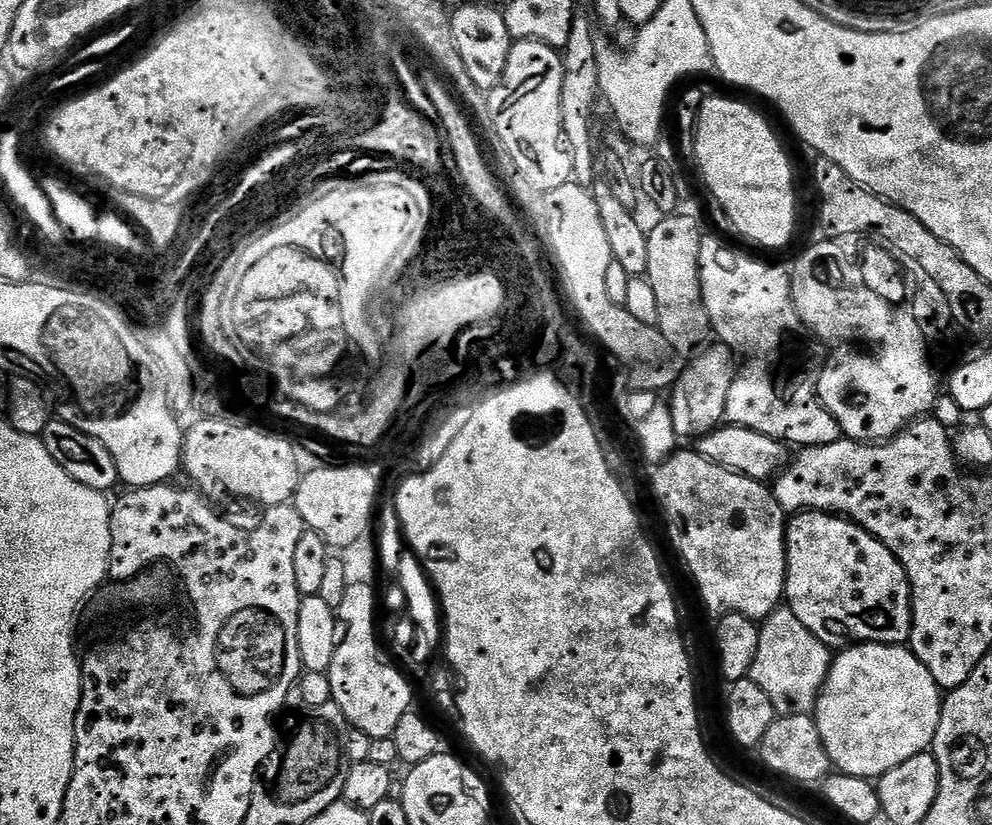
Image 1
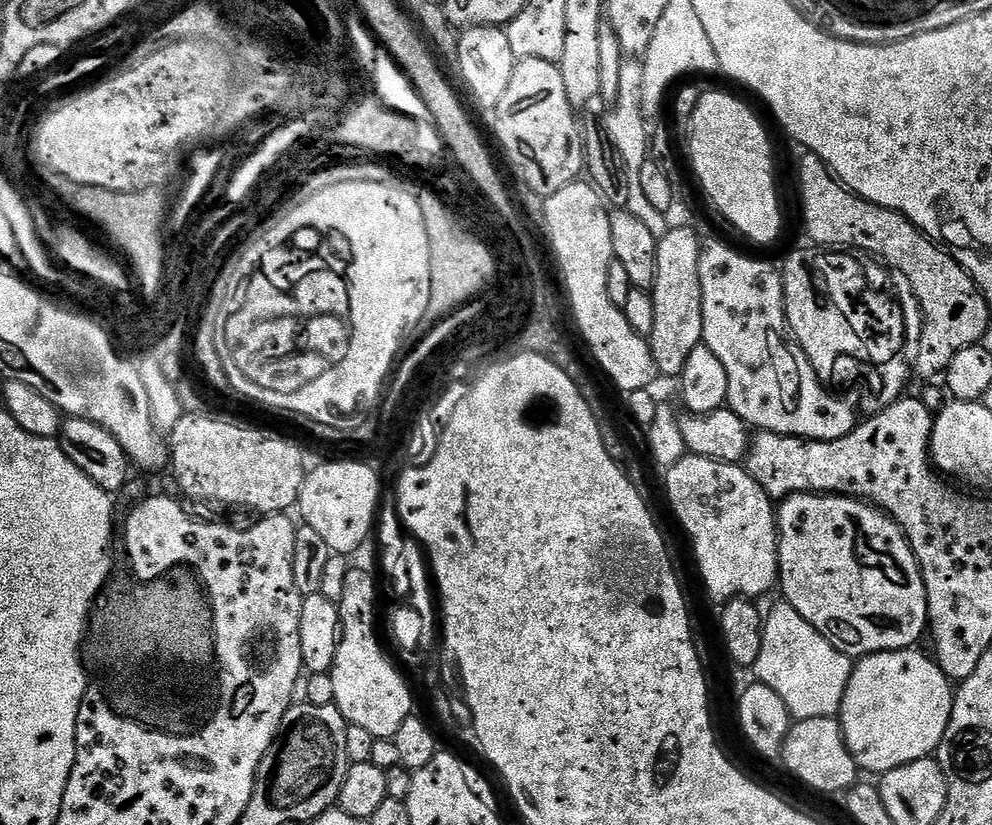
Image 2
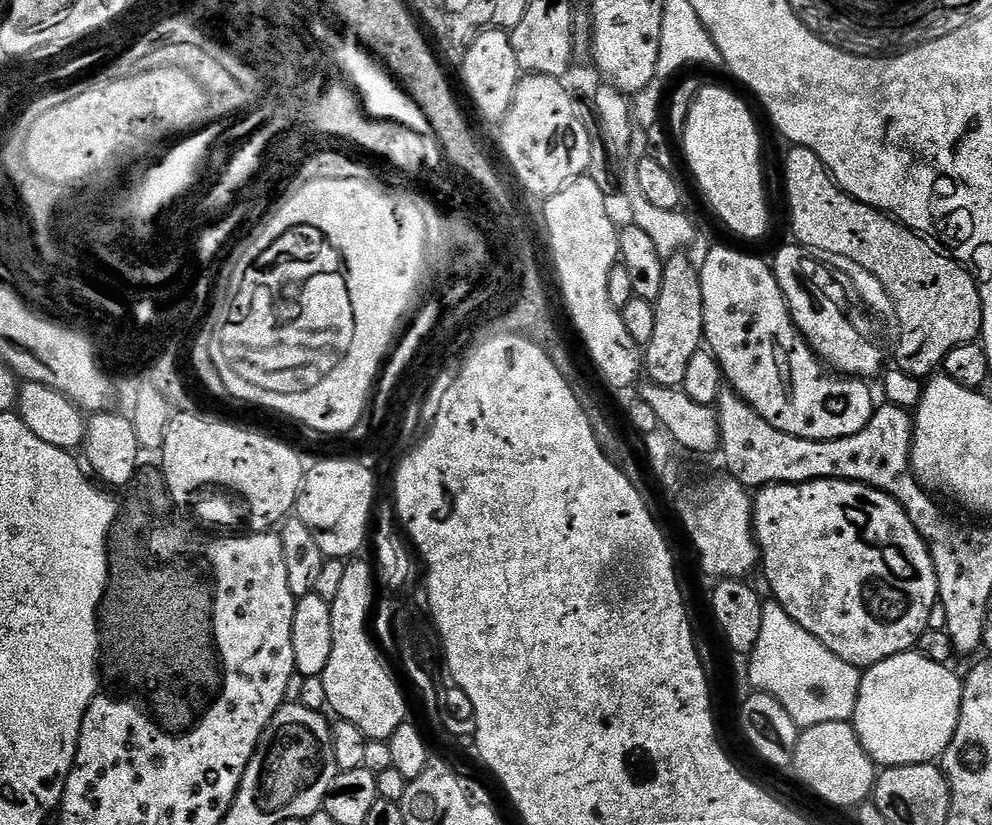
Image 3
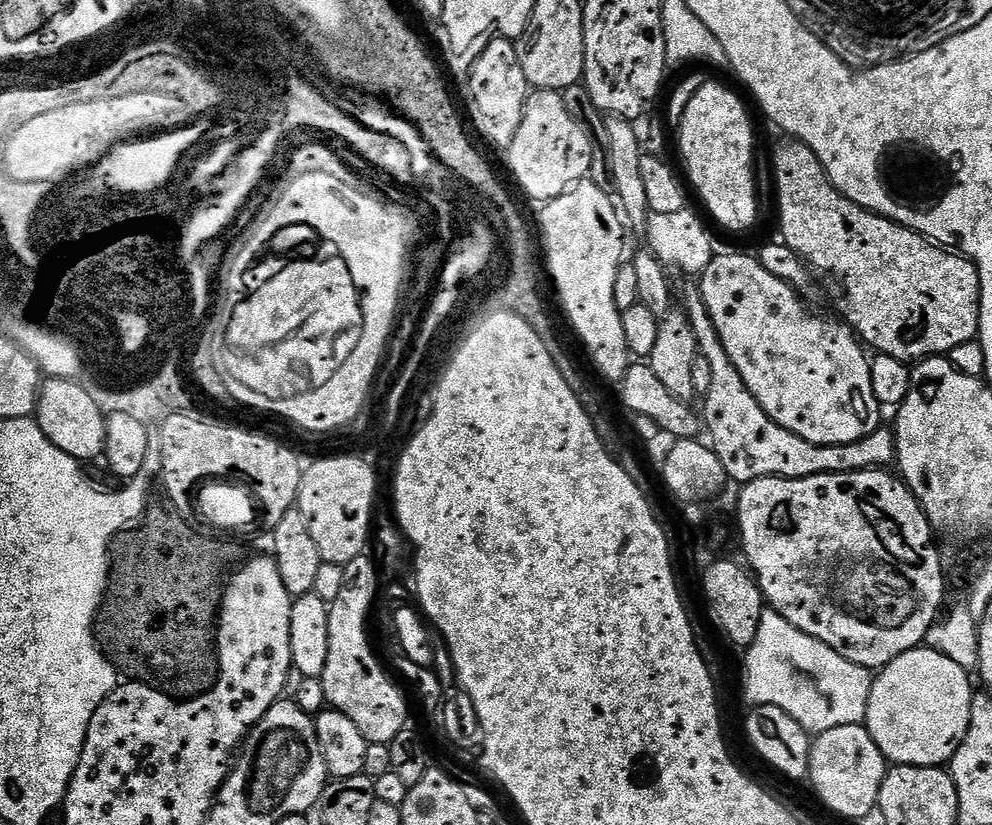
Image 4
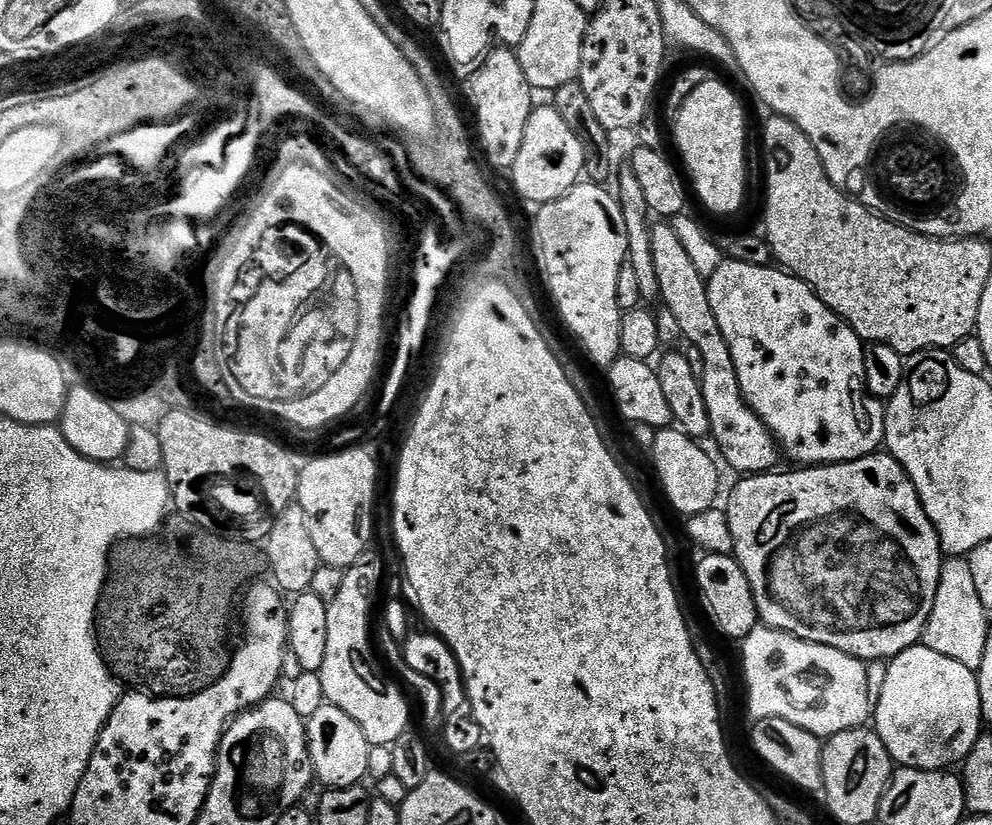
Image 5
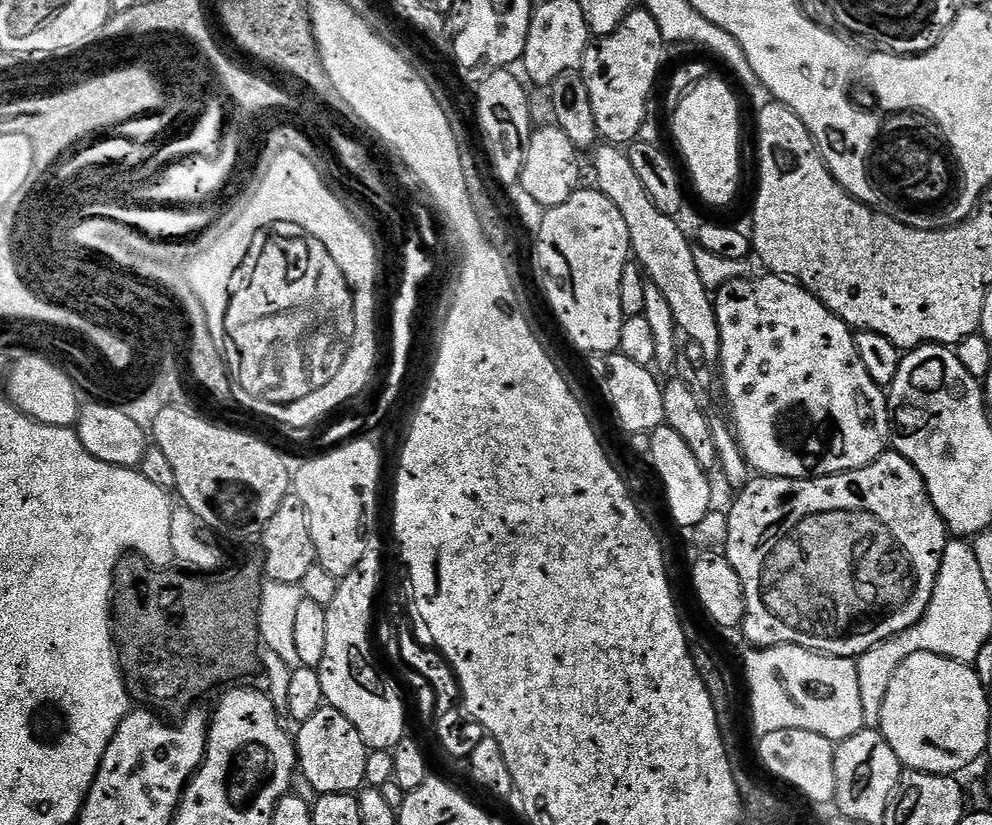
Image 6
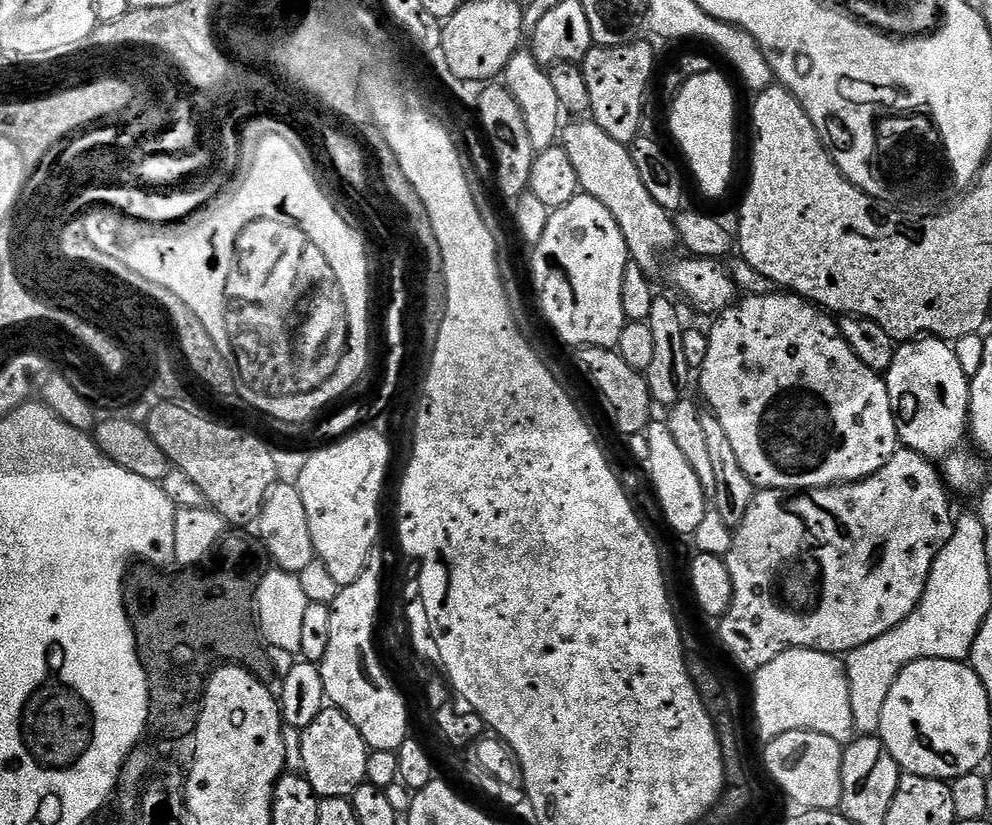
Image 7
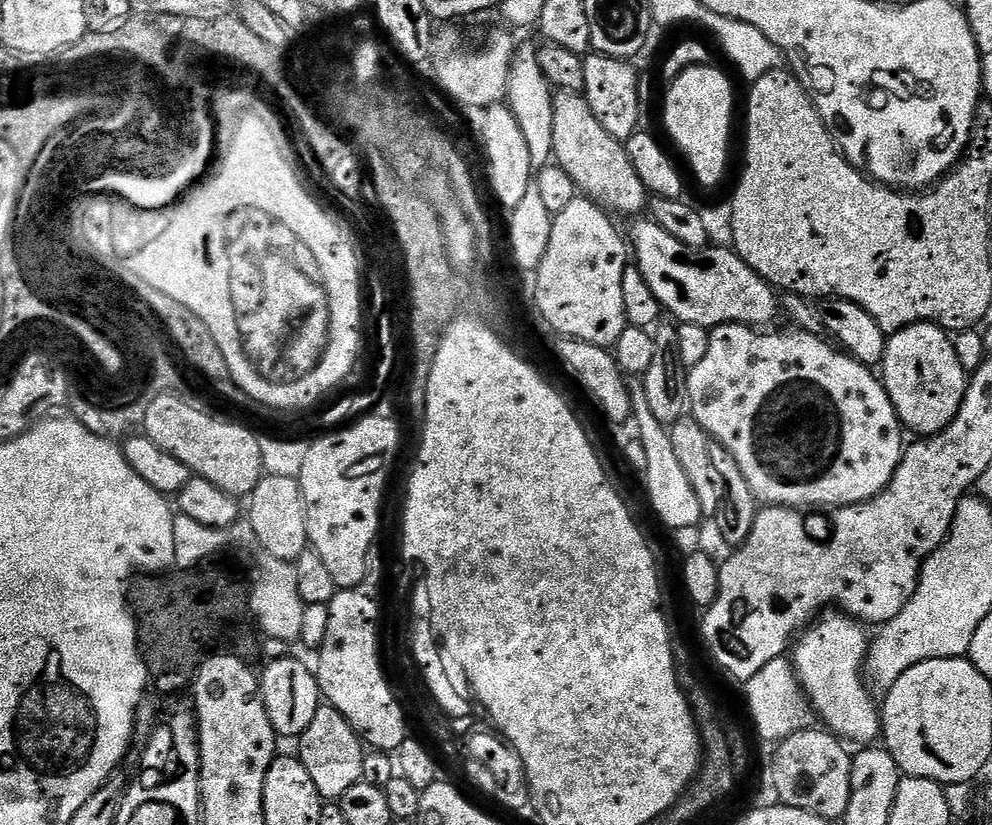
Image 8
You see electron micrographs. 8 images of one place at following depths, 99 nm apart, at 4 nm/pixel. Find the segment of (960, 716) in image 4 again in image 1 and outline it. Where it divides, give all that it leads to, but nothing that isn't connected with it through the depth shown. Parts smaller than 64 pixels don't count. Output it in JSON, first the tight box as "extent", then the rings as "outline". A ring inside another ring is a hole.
{"extent":[814,644,942,781],"outline":[[[854,644],[851,648],[835,653],[832,669],[828,672],[826,682],[820,691],[820,697],[816,700],[814,719],[818,732],[822,734],[822,742],[826,746],[828,757],[832,759],[832,768],[845,776],[857,776],[863,780],[875,781],[890,770],[894,770],[894,766],[902,766],[902,762],[906,762],[906,758],[914,758],[914,754],[922,754],[933,747],[940,721],[941,703],[942,689],[936,685],[934,678],[930,678],[930,670],[926,670],[926,666],[922,666],[922,662],[912,653],[911,647],[899,644]]]}

